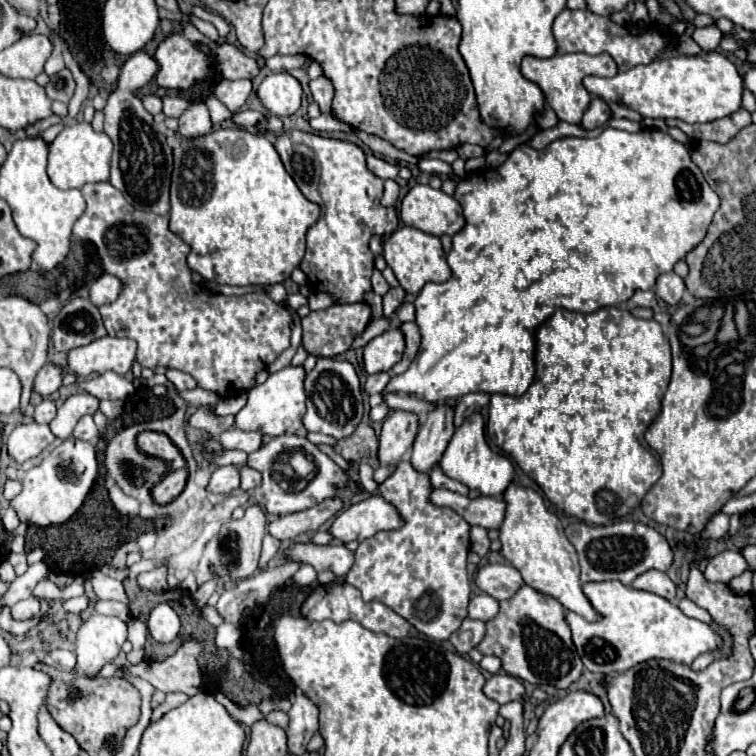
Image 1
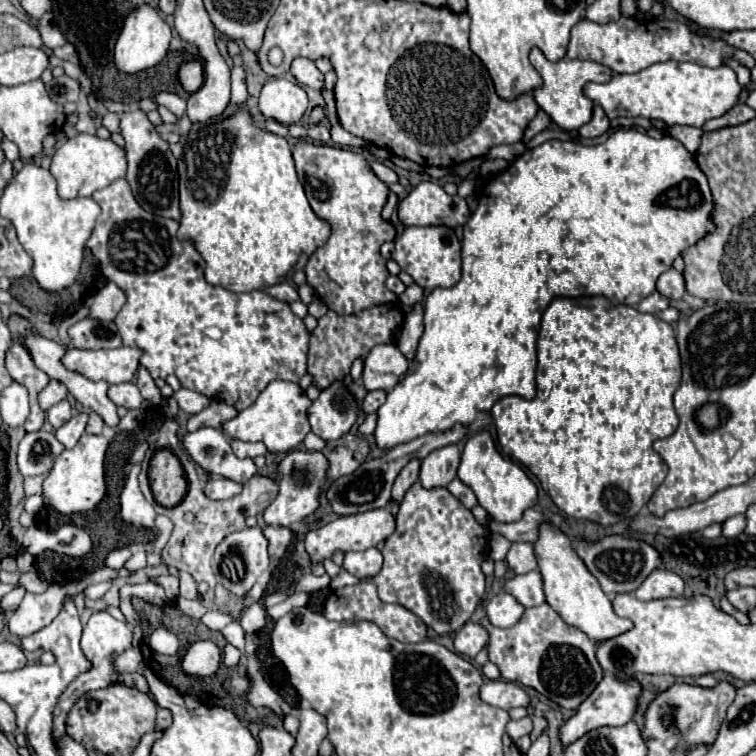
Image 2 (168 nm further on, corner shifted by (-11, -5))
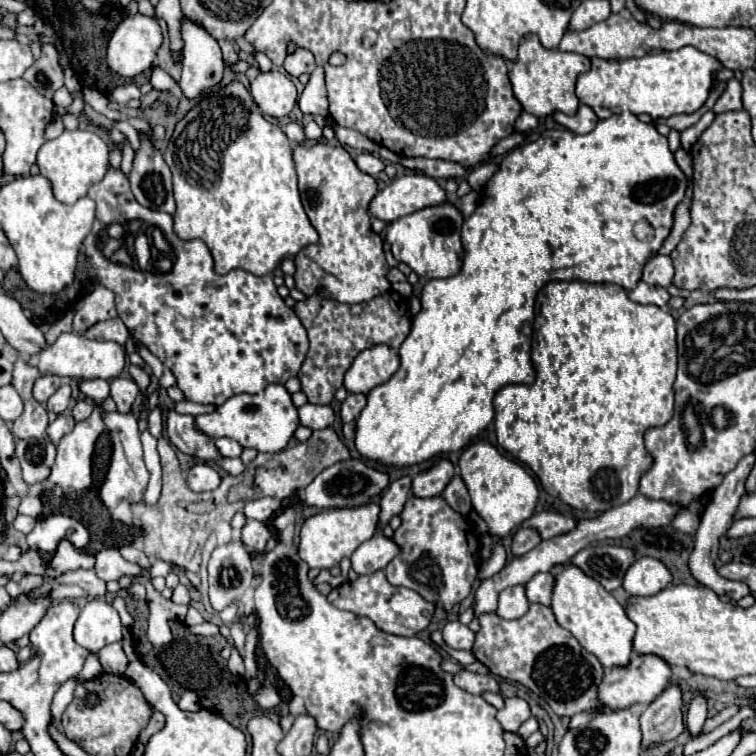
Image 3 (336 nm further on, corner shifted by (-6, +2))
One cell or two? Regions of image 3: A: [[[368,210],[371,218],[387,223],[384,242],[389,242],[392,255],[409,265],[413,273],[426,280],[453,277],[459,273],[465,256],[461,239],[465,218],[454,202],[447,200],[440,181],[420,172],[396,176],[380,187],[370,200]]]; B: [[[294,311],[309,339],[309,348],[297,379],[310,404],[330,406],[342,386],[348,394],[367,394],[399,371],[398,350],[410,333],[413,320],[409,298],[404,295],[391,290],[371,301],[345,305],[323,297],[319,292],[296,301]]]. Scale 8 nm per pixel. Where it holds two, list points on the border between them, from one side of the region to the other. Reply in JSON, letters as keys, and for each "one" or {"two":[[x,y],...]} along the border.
{"A":{"two":[[447,200],[398,216],[387,224]]},"B":{"two":[[397,351],[387,344],[374,344],[362,350],[353,359],[344,373],[343,385]]}}

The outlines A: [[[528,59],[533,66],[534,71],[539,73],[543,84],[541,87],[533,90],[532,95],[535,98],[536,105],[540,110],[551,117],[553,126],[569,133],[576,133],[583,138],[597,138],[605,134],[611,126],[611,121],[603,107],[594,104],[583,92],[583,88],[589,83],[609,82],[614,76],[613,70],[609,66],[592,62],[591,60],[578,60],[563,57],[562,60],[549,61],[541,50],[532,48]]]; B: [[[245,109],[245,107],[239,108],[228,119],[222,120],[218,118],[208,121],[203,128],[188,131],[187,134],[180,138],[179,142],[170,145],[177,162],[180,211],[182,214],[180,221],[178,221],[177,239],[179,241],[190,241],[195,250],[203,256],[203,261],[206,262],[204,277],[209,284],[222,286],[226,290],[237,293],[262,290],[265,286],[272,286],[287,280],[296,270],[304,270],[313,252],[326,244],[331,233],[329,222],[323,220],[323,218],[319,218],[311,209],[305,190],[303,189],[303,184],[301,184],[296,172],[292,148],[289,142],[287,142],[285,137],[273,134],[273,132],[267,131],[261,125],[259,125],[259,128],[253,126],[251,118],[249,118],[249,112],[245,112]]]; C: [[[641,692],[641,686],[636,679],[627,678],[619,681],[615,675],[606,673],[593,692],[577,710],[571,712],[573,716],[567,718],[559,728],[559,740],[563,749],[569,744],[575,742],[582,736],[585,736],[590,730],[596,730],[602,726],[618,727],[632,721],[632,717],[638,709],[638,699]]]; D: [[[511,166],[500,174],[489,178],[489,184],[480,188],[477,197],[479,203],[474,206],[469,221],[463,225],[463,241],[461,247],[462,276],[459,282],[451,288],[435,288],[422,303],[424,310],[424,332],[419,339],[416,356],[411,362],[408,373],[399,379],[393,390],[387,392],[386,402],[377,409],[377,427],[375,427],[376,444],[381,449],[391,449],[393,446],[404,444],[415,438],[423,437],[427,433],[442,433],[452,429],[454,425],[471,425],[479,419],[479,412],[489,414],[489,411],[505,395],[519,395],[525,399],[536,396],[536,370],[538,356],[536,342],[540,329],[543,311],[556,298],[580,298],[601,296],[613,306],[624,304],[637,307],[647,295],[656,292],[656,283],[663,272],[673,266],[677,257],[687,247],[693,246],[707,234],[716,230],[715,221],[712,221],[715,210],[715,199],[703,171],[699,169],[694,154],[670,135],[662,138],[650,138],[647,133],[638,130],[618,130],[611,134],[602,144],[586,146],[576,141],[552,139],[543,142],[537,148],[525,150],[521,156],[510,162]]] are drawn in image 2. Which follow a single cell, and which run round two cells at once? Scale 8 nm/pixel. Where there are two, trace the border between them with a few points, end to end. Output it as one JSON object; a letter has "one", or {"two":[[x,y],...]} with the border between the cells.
{"A":{"two":[[595,104],[591,111],[590,119],[576,133]]},"B":"one","C":"one","D":"one"}

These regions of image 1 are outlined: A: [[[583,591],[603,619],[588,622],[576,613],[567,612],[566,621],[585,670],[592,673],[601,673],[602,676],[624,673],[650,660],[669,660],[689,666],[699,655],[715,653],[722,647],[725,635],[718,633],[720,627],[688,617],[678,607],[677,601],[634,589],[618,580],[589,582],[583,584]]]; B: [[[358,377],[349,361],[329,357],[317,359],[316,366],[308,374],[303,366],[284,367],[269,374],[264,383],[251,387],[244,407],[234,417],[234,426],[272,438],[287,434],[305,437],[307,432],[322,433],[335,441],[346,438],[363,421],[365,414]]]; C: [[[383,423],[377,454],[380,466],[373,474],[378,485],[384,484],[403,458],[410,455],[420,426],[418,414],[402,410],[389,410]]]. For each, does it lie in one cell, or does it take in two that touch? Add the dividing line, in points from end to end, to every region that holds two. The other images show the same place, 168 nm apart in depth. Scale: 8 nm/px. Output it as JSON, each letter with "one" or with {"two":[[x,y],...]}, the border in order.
{"A":"one","B":{"two":[[306,374],[303,381],[306,410],[301,417],[301,423],[306,432]]},"C":"one"}

